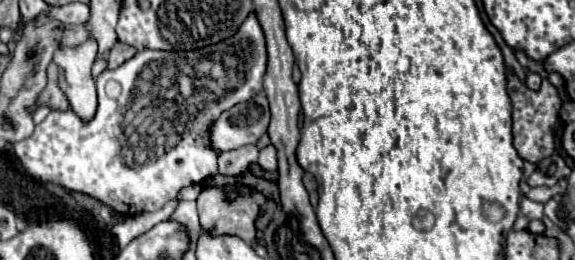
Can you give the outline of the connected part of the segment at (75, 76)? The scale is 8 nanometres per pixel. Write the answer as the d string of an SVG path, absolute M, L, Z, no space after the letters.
M88 39L86 43L74 49L58 47L58 51L54 53L54 63L64 69L64 93L68 97L70 109L80 119L94 119L94 111L98 109L96 83L90 75L90 67L96 59L96 53L98 43L94 43L94 39Z

